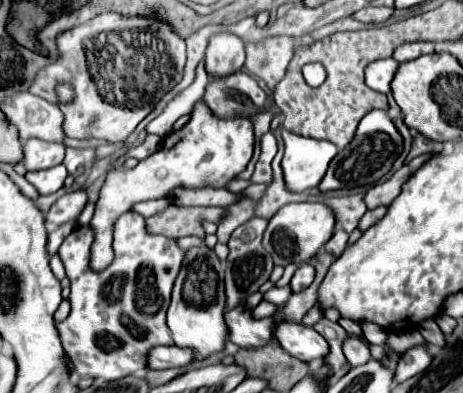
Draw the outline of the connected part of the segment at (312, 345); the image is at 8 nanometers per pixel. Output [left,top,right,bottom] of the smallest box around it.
[274,322,328,362]

